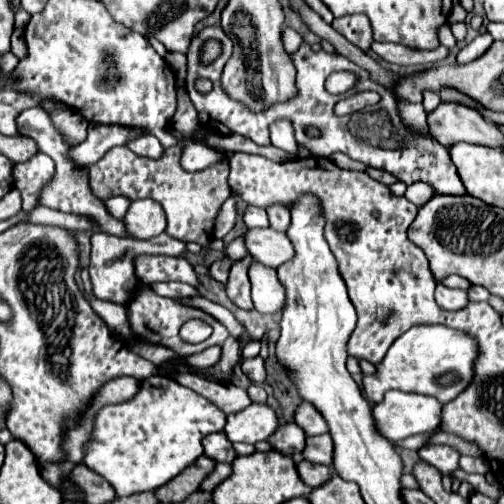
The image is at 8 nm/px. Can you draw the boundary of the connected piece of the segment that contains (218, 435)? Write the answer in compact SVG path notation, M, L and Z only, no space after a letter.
M215 432L203 438L203 454L215 462L231 462L235 458L235 450L223 432Z

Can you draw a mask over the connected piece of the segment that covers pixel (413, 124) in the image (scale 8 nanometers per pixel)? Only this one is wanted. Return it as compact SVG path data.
M397 98L397 102L399 102L399 112L403 116L403 122L415 132L427 132L427 114L423 110L423 104L409 104L401 98Z

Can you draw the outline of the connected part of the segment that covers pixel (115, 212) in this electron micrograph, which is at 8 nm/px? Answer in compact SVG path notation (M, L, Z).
M113 196L113 198L109 198L109 200L105 200L105 208L107 208L107 212L113 216L113 218L123 218L125 216L125 212L127 212L127 208L129 208L129 198L125 198L125 196Z

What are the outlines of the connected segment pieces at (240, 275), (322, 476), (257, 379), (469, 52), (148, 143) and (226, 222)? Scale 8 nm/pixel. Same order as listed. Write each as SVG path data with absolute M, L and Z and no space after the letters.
M251 256L233 262L231 272L229 272L229 280L225 284L227 296L229 300L239 306L241 310L253 310L253 300L251 300L251 284L249 284L249 276L247 276L247 268L251 264Z
M301 460L297 464L297 472L299 472L301 480L311 488L317 488L319 484L323 484L323 480L329 480L329 476L331 476L327 466L313 464L313 462L307 462L307 460Z
M261 356L243 360L241 370L253 384L263 384L265 382L265 360Z
M485 32L485 34L479 34L473 42L469 42L465 48L459 50L457 62L459 62L459 64L465 64L465 62L471 62L471 60L479 58L479 56L491 46L491 42L493 42L493 38L491 38L487 32Z
M139 136L128 143L128 148L135 154L147 156L147 158L159 158L163 152L163 146L153 136Z
M231 196L223 206L221 212L218 213L214 229L214 238L223 240L225 234L233 228L235 224L235 198Z

